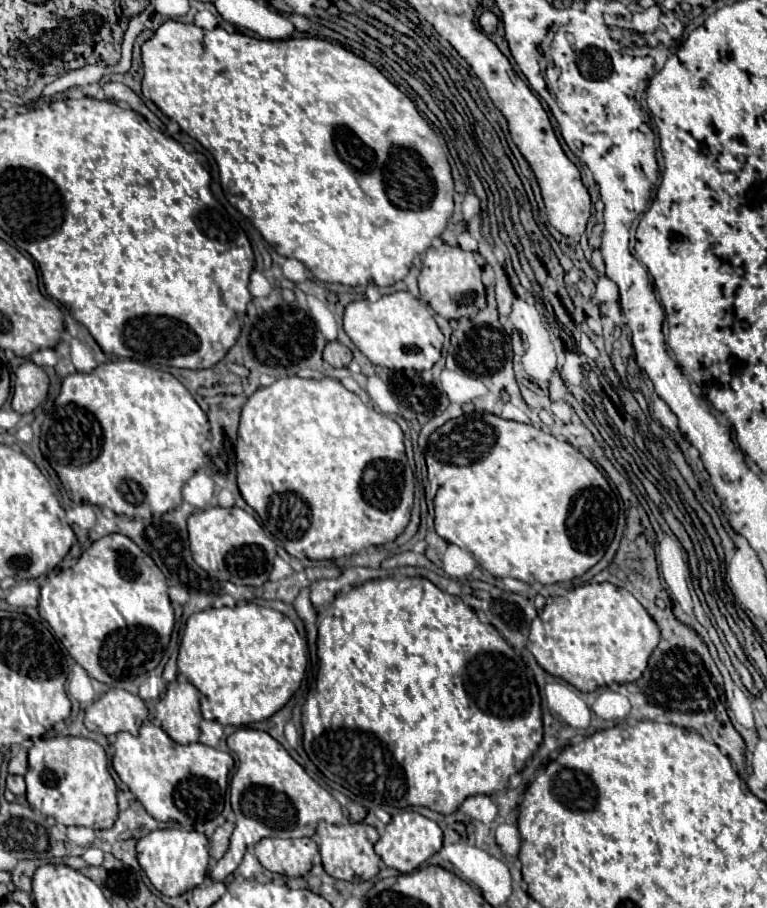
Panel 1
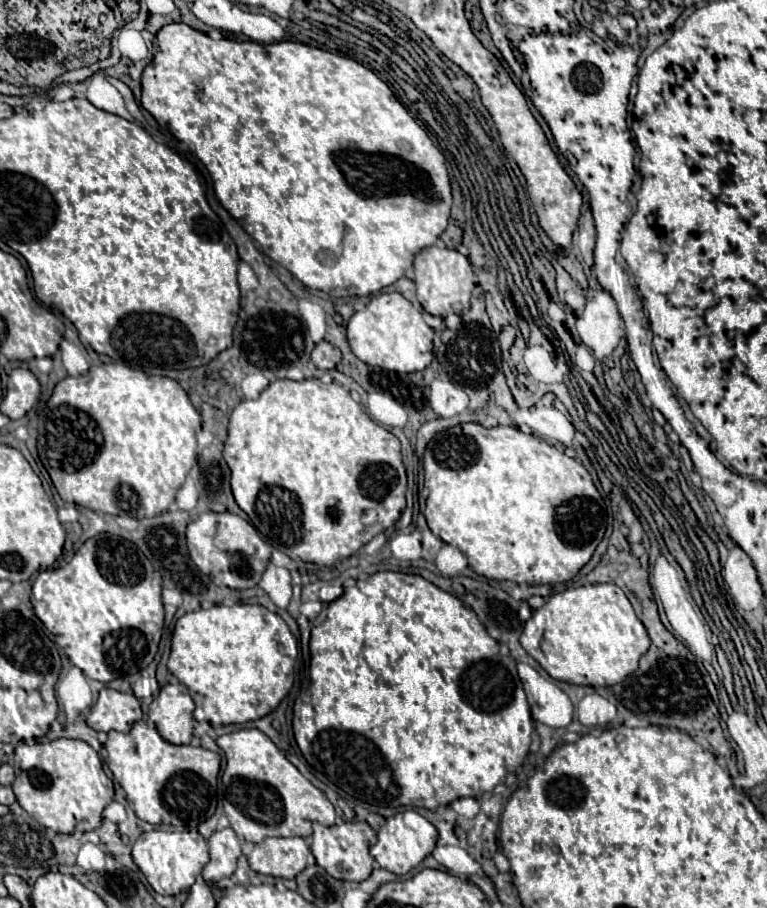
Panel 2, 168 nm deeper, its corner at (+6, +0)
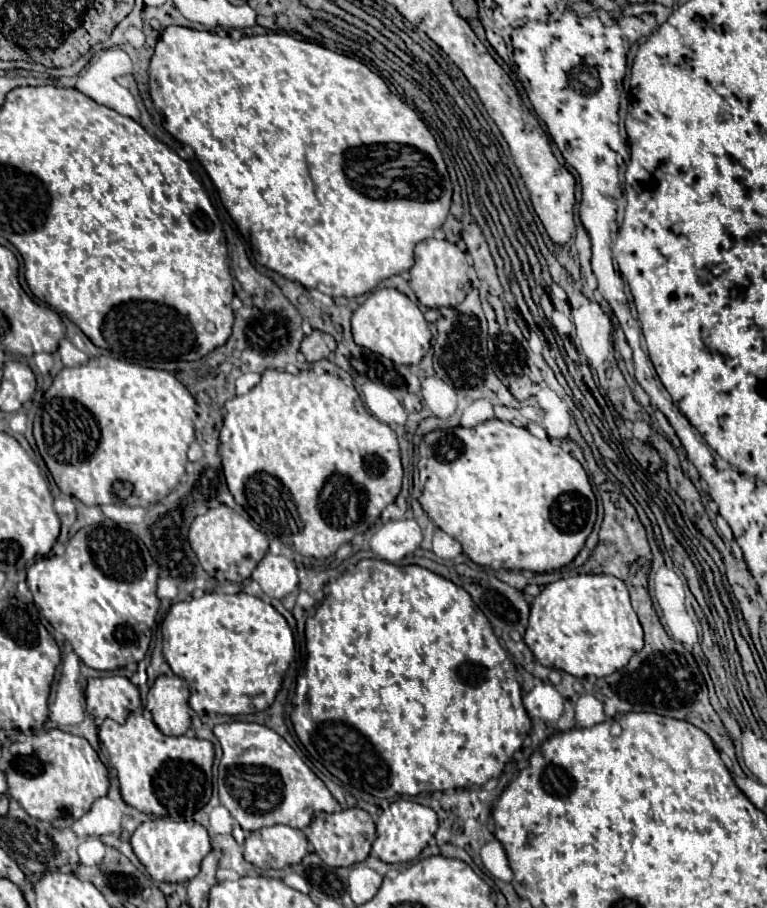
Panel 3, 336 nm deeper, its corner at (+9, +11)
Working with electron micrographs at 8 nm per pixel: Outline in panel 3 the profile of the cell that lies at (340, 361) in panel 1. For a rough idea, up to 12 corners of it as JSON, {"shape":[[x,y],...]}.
{"shape":[[312,331],[300,351],[306,361],[326,359],[336,349],[332,335]]}

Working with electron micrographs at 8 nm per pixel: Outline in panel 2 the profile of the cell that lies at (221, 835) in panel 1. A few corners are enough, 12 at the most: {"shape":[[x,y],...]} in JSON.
{"shape":[[231,828],[207,840],[203,880],[217,882],[237,868],[241,846]]}

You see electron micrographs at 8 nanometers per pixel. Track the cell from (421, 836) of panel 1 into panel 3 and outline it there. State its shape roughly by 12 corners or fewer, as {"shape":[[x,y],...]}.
{"shape":[[400,797],[376,821],[372,855],[404,863],[438,829],[430,807]]}

